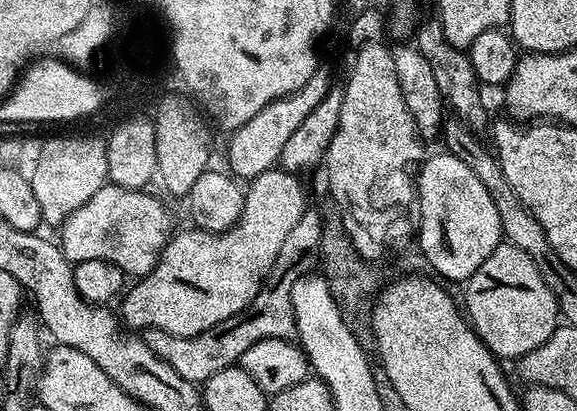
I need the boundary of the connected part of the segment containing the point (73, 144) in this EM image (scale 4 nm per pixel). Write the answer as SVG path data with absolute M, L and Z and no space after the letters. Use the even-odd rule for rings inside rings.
M63 135L60 139L47 139L37 161L37 169L30 179L37 205L41 209L43 223L61 225L97 189L108 186L107 145L102 138L94 139L91 135Z

